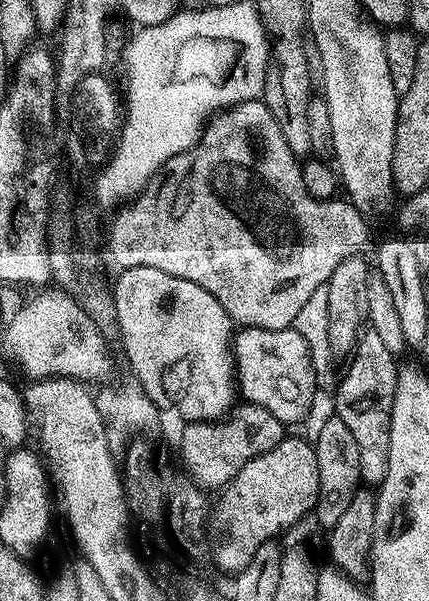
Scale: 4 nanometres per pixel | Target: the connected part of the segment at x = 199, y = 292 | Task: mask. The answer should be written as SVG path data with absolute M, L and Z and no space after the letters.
M132 267L131 269L121 270L117 274L119 277L112 281L112 292L114 295L114 306L116 307L116 333L122 336L122 349L126 352L126 361L130 364L135 381L141 386L142 390L152 399L155 406L162 410L174 411L182 417L182 421L191 423L193 421L217 421L229 414L235 404L236 397L236 370L234 368L234 351L232 348L232 338L236 332L236 326L231 321L228 311L216 303L216 295L208 295L204 287L196 283L188 283L188 279L180 279L176 275L168 275L160 271L157 267Z

